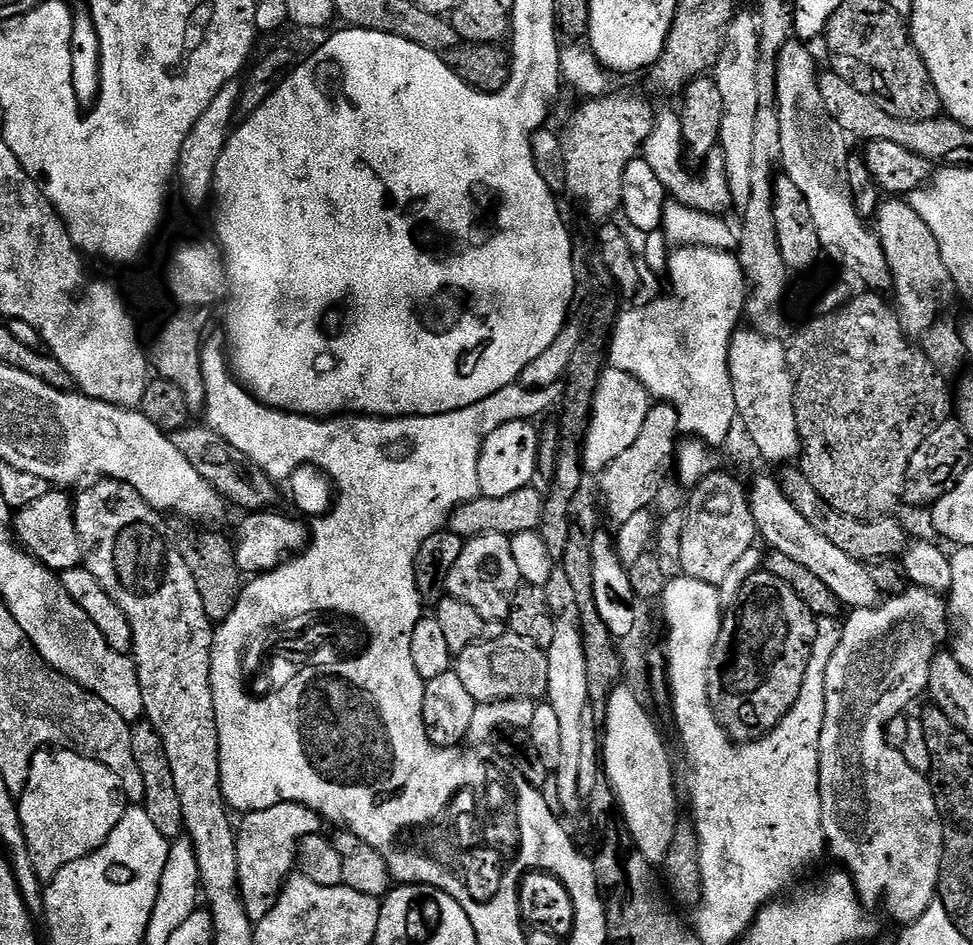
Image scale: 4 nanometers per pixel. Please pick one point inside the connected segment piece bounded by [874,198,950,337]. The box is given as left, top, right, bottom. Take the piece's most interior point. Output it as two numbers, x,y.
917,268

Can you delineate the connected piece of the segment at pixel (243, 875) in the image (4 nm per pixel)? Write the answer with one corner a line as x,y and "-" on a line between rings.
281,802
266,810
247,813
236,828
238,850
238,882
240,896
248,911
248,917
258,922
274,910
276,900
286,881
293,875
298,864
298,853
302,838
321,835
322,817
304,804

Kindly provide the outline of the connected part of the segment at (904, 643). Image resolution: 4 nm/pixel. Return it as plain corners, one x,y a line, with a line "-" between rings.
910,586
902,594
889,596
875,608
857,608
851,613
848,621
843,621
840,630
840,641
830,658
830,666
826,666
826,718
822,722
820,735
820,797
822,798
822,826
824,827
824,843
827,851
837,860
839,867
851,876
856,895
861,904
884,904
888,916
897,920
900,926
912,924
937,899
940,887
940,863
944,849
944,824
940,821
940,811
932,793
929,777
923,772
914,770
910,762
906,762
903,751
892,748
886,742
884,727
895,716
903,716
909,710
912,700
922,697
928,691
928,674
932,659
941,651
940,644
947,645
950,640
950,617
948,615
948,600
941,593
931,592
925,588

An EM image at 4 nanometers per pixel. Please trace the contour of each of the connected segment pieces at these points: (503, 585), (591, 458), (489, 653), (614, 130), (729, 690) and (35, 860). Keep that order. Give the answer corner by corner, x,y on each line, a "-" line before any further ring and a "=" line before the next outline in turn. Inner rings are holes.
482,534
473,536
465,543
458,562
450,569
450,578
446,589
447,595
474,606
478,614
487,620
507,621
512,609
514,594
522,587
518,574
518,565
514,563
514,550
509,537
502,534
=
609,367
600,376
596,387
596,397
592,402
592,421
588,424
588,433
584,436
584,471
599,474
620,457
625,450
630,450
646,422
650,407
650,397
644,384
630,374
=
511,634
497,640
486,640
483,644
471,644
455,657
454,670
458,678
462,678
462,686
466,686
470,698
474,698
477,704
488,704
492,700
536,702
548,695
550,670
545,649
=
606,96
589,99
585,103
588,105
584,109
578,109
560,132
562,154
566,158
567,195
573,196
584,207
585,214
592,220
598,220
597,222
611,221
621,211
622,174
626,174
626,166
630,166
630,162
641,155
654,123
654,108
642,97
=
763,570
753,574
742,586
738,598
730,606
732,612
723,617
718,642
712,647
708,667
708,697
716,715
716,721
737,744
750,744
770,735
788,716
788,711
798,702
802,690
802,678
806,678
806,666
810,662
812,643
816,641
816,615
794,594
786,582
774,578
=
52,748
37,752
33,758
30,778
24,793
18,798
18,807
34,874
38,874
41,882
49,882
64,866
86,858
107,842
114,826
122,822
126,811
126,797
118,774
102,766
102,762
91,760
77,752
69,752
66,748

